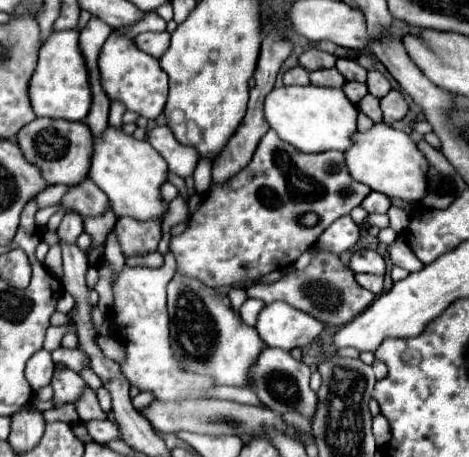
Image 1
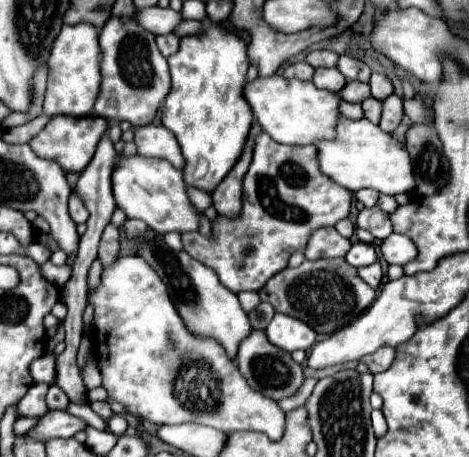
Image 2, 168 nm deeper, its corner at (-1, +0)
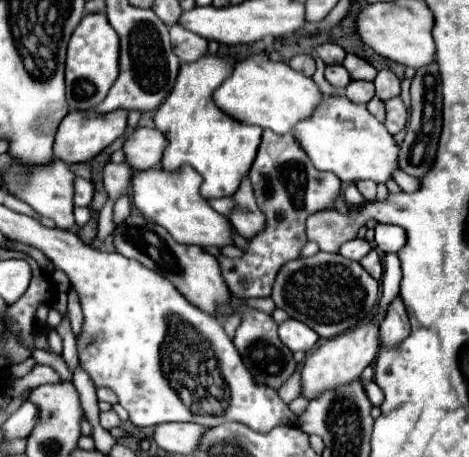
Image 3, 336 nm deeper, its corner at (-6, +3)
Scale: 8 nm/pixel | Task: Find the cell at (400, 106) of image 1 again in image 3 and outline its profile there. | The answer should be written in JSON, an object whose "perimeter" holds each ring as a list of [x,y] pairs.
{"perimeter":[[[398,96],[388,100],[386,102],[386,122],[384,122],[386,130],[390,134],[396,134],[406,126],[406,120],[408,120],[408,110],[404,108],[402,100]]]}

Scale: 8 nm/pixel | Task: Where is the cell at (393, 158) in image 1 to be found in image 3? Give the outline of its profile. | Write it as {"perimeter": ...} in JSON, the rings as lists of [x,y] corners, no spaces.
{"perimeter":[[[336,88],[332,96],[322,96],[316,112],[312,112],[308,120],[300,120],[292,134],[318,170],[330,170],[342,182],[386,182],[398,168],[398,144],[392,134],[388,134],[384,124],[380,124],[366,106],[348,100],[342,88]]]}

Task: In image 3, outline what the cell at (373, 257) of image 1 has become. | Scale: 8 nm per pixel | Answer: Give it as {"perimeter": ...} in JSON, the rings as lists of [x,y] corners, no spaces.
{"perimeter":[[[360,238],[350,240],[350,242],[346,242],[346,244],[340,246],[340,254],[342,254],[344,258],[350,258],[350,260],[360,260],[360,258],[366,256],[370,250],[372,250],[372,246],[370,246],[366,240],[360,240]]]}

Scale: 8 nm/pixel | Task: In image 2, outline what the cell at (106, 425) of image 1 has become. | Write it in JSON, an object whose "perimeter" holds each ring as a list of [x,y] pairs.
{"perimeter":[[[47,411],[47,415],[41,417],[41,421],[29,431],[31,437],[47,441],[51,437],[73,437],[77,431],[85,431],[87,423],[79,417],[69,415],[67,411]]]}

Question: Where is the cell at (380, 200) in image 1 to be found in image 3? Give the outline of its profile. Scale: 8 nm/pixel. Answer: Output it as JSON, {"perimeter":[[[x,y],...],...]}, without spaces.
{"perimeter":[[[360,180],[360,182],[356,182],[356,188],[364,196],[364,200],[368,200],[368,202],[376,200],[376,182],[372,182],[372,180]]]}

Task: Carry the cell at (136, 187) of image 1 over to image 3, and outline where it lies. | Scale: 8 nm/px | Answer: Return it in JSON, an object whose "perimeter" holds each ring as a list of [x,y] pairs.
{"perimeter":[[[188,166],[180,168],[178,172],[144,170],[134,178],[132,200],[148,220],[154,220],[156,224],[164,226],[176,242],[194,244],[200,248],[224,248],[228,244],[234,244],[230,220],[210,208],[208,200],[200,196],[200,184],[200,174]]]}

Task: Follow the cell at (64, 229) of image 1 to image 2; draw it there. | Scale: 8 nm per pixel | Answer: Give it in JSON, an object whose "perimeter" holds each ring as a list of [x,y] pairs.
{"perimeter":[[[71,195],[71,197],[69,197],[69,215],[71,215],[71,219],[73,219],[77,225],[79,225],[79,223],[85,223],[87,217],[89,217],[85,205],[79,201],[77,195]]]}

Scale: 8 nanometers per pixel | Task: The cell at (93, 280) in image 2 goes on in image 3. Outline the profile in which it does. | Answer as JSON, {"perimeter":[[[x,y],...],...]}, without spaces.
{"perimeter":[[[106,200],[104,202],[104,206],[102,206],[102,210],[100,210],[100,218],[98,218],[98,238],[106,238],[108,234],[112,234],[114,232],[114,212],[112,212],[112,208],[114,208],[114,200]]]}

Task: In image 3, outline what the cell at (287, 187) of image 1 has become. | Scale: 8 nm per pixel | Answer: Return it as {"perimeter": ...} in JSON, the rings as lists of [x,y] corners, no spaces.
{"perimeter":[[[264,130],[262,134],[262,144],[258,148],[256,160],[248,176],[254,186],[258,206],[266,216],[266,228],[256,238],[250,240],[250,246],[242,258],[232,260],[220,256],[218,262],[232,294],[236,294],[238,298],[266,298],[272,292],[272,284],[278,270],[286,262],[300,258],[300,250],[306,244],[304,236],[306,218],[312,212],[332,206],[332,200],[340,192],[340,180],[338,176],[332,176],[332,172],[316,170],[314,164],[304,154],[304,150],[296,144],[292,134],[276,136],[274,132],[268,130]]]}

